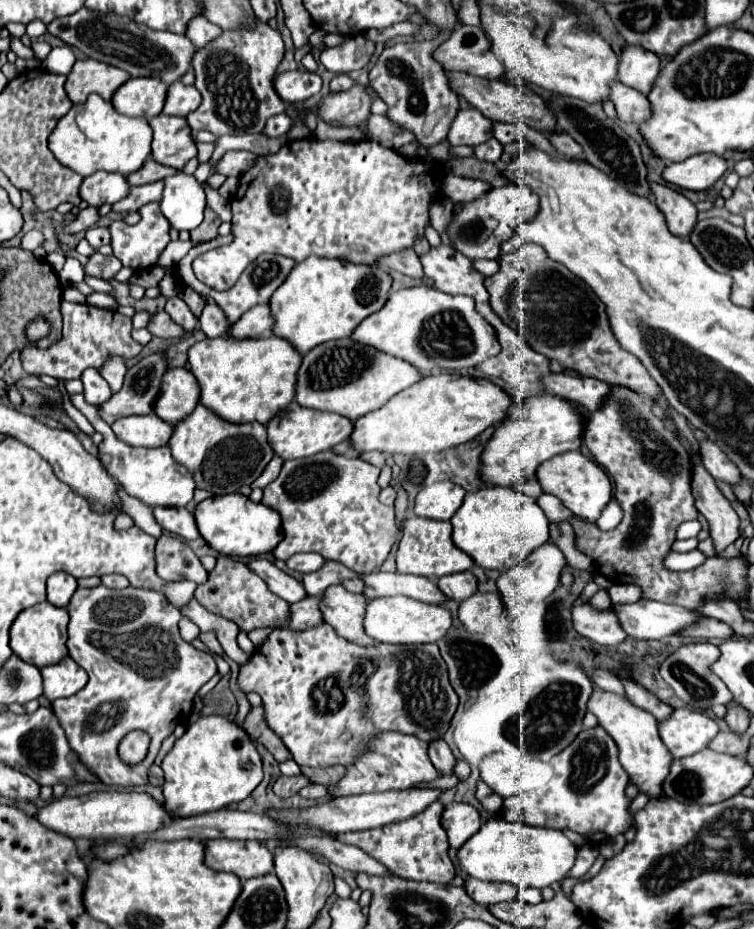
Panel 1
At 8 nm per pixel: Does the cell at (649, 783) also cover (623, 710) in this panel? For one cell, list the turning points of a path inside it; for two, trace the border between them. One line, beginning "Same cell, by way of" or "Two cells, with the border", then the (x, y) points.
Same cell, by way of (647, 767)

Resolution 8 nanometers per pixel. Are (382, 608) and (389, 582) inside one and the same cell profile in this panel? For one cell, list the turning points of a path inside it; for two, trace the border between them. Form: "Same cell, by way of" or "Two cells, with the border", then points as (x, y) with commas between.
Two cells, with the border (372, 600), (395, 595), (404, 595), (405, 597), (410, 597), (411, 599), (422, 601), (423, 603), (444, 605)

